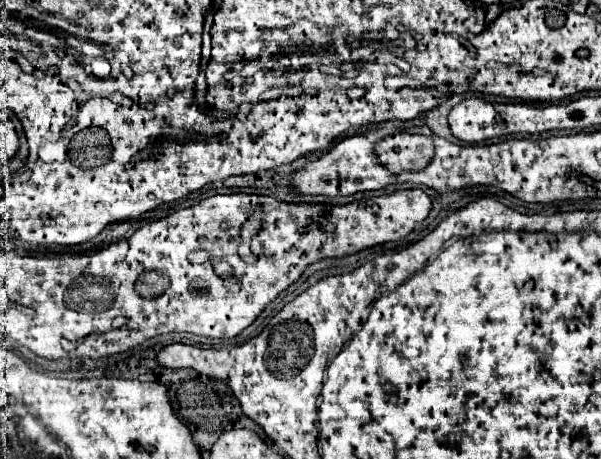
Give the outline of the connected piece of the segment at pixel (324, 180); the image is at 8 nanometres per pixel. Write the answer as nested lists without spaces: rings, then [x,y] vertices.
[[[387,122],[377,128],[371,128],[367,134],[349,136],[341,142],[337,142],[327,154],[317,158],[315,162],[303,166],[299,172],[293,174],[293,186],[301,194],[325,194],[325,196],[347,196],[355,194],[359,190],[379,190],[389,184],[389,170],[381,168],[381,162],[377,162],[377,156],[373,154],[373,146],[381,142],[381,138],[387,138],[389,134],[405,130],[409,124],[399,122]]]

